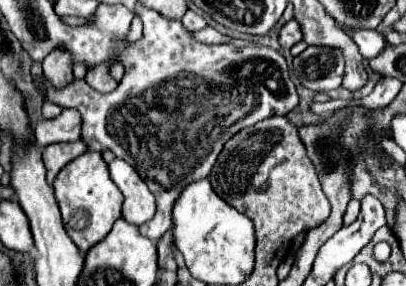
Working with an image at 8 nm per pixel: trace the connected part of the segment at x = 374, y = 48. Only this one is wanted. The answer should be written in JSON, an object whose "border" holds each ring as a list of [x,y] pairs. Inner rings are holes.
{"border":[[[344,30],[344,32],[352,36],[352,40],[354,40],[354,42],[358,44],[358,48],[360,48],[360,54],[362,54],[366,60],[376,58],[376,56],[388,46],[384,34],[380,34],[380,32],[376,32],[376,30],[358,30],[358,32]]]}

